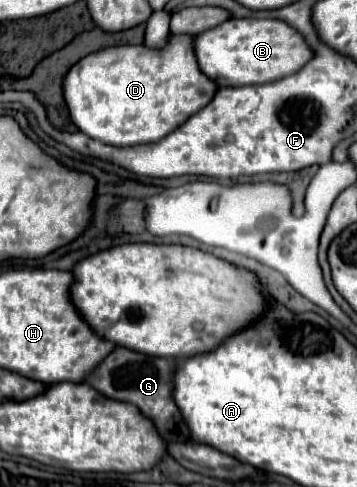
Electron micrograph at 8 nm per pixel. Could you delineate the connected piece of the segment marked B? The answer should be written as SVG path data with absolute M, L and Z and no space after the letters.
M229 19L217 27L211 27L199 35L193 35L193 49L203 75L217 83L217 87L239 87L249 83L269 83L275 79L283 79L289 73L299 71L299 67L309 61L311 51L305 45L303 37L279 19Z

